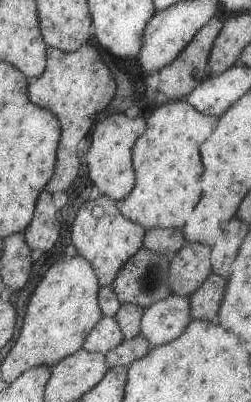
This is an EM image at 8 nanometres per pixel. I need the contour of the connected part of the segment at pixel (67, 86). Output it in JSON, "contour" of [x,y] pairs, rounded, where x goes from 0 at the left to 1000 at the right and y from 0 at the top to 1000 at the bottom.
{"contour":[[[335,104],[291,127],[183,117],[175,179],[151,194],[112,201],[108,241],[143,264],[207,279],[235,303],[239,343],[219,378],[215,428],[179,463],[203,485],[215,478],[259,478],[303,443],[323,391],[303,378],[303,358],[351,333],[359,313],[430,279],[454,224],[462,209],[446,184],[367,109]]]}

